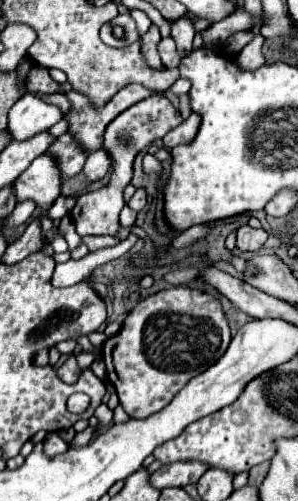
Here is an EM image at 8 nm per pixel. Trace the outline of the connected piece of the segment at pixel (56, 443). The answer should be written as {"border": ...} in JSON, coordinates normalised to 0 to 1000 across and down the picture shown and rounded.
{"border":[[[161,864],[161,872],[154,872],[154,908],[188,912],[188,908],[201,908],[215,900],[228,900],[228,884],[208,880],[188,864]]]}

